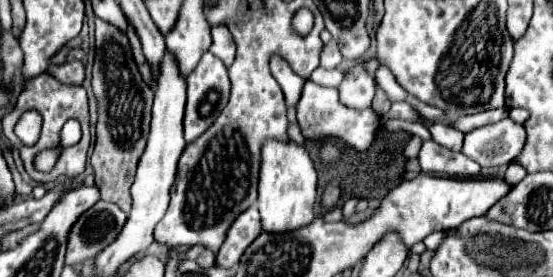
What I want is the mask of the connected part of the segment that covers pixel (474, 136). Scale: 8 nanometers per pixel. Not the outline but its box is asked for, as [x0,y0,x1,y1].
[461,117,525,167]

